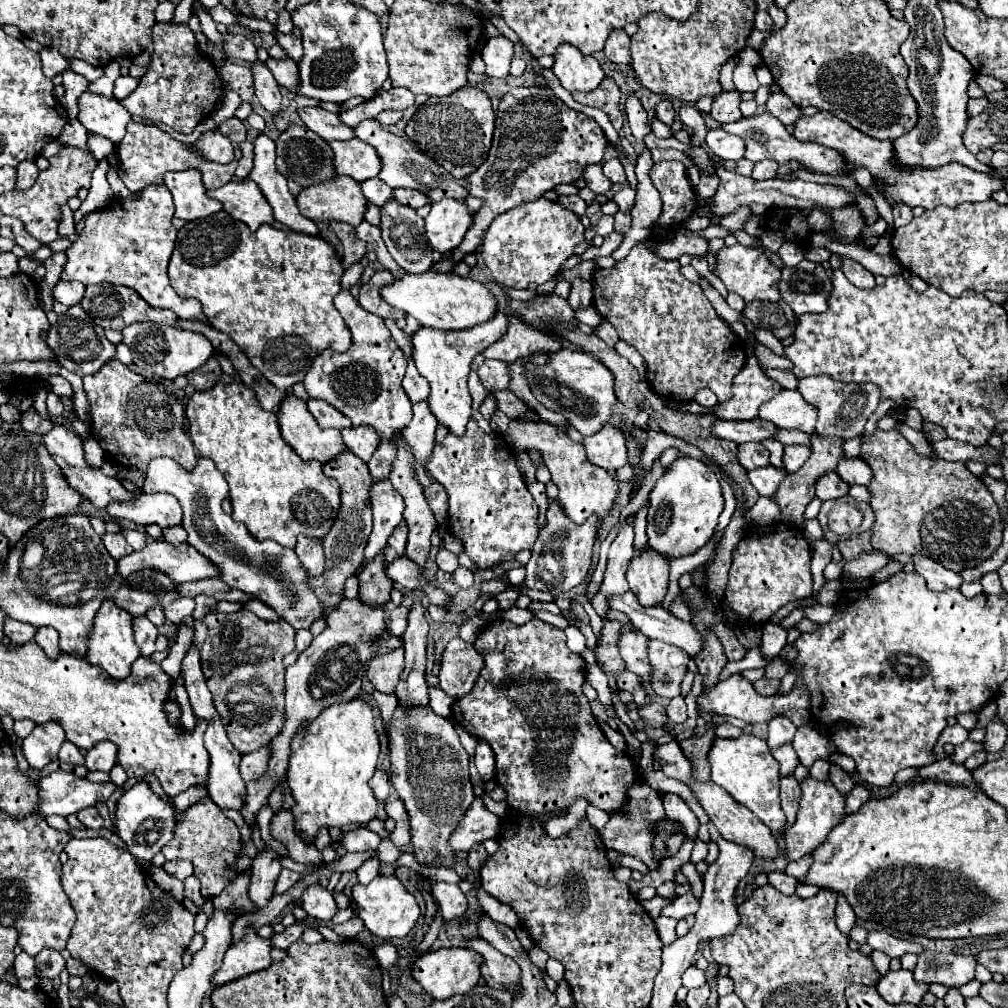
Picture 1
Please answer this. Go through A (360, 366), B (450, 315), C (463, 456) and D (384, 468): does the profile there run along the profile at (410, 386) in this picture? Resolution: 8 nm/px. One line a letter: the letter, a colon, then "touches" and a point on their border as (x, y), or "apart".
A: touches (403, 387)
B: apart
C: apart
D: apart

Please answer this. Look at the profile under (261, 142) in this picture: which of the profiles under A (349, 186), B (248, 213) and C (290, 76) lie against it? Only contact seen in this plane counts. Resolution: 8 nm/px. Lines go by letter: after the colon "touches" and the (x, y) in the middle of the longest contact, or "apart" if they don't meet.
A: touches (301, 213)
B: touches (264, 196)
C: apart

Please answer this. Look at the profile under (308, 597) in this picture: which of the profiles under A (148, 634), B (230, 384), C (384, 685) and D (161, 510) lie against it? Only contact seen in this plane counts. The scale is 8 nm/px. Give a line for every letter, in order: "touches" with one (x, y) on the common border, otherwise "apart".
A: apart
B: touches (259, 539)
C: apart
D: touches (174, 497)

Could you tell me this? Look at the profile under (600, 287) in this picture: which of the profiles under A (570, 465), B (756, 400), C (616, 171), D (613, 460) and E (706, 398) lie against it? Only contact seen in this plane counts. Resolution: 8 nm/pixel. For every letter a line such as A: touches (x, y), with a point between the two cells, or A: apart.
A: apart
B: touches (732, 383)
C: apart
D: apart
E: touches (708, 389)

